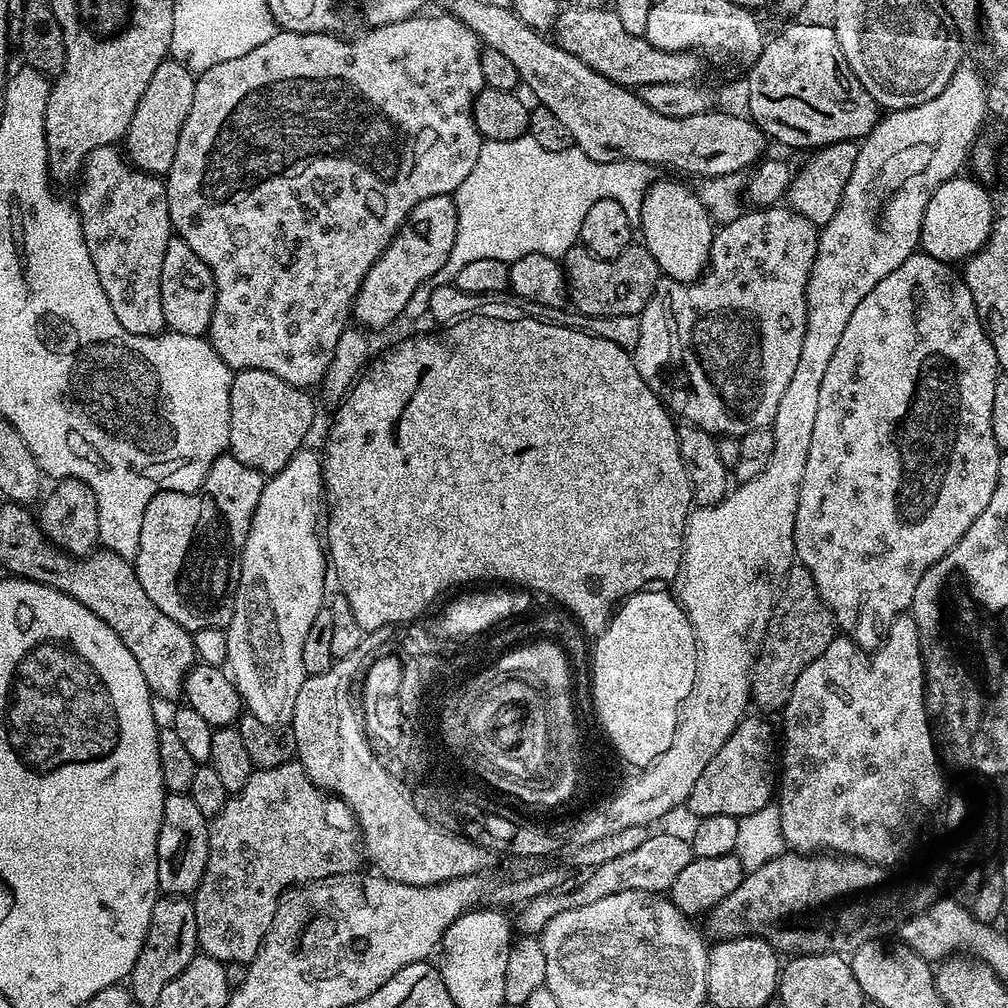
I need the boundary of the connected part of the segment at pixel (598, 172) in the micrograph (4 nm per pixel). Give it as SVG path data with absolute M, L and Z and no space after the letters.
M530 135L514 138L510 142L494 142L484 140L480 145L478 162L474 162L474 170L466 177L466 182L458 186L454 193L456 201L456 237L454 250L450 250L450 258L431 276L426 283L418 286L414 294L410 294L410 302L406 302L404 316L416 320L428 316L430 294L438 286L453 283L462 266L478 259L492 258L511 262L526 254L546 254L562 258L571 248L577 247L582 218L590 211L590 206L599 200L613 200L626 210L626 218L632 225L640 223L644 193L654 182L653 165L643 164L637 160L615 160L614 162L598 162L592 160L581 148L575 146L566 150L542 150L538 142Z

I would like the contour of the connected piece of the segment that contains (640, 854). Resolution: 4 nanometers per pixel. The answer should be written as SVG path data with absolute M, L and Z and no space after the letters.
M660 832L657 836L656 833L650 834L646 842L642 842L642 846L591 869L585 875L588 877L581 882L580 888L574 889L573 892L564 892L565 890L548 892L523 904L514 916L515 931L524 936L536 936L546 926L546 922L554 918L554 914L562 914L562 910L578 906L590 906L590 902L610 898L610 894L622 894L622 890L667 893L672 887L674 878L678 878L678 874L682 874L682 870L686 870L686 866L690 866L693 859L692 845L685 837L683 840L672 832Z

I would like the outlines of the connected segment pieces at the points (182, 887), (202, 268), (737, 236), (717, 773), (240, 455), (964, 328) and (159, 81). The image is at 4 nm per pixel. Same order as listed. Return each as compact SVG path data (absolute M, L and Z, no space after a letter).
M168 794L164 797L164 809L162 810L162 826L158 830L158 882L161 893L170 896L187 897L195 893L200 885L202 874L206 870L206 858L208 857L208 826L210 820L202 816L201 811L191 800L188 794Z
M178 238L169 240L166 254L162 258L162 314L165 325L178 334L204 336L210 326L216 301L216 283L210 268L186 242Z
M760 206L752 211L756 212L741 211L738 218L715 229L710 246L708 267L699 278L690 284L667 278L662 278L656 283L656 292L650 298L650 302L646 302L646 306L640 311L638 346L632 353L632 360L636 364L638 374L642 374L646 386L654 390L654 394L673 417L689 424L696 424L717 438L739 438L745 436L750 430L758 430L771 425L774 414L778 414L778 402L782 402L782 393L786 390L786 386L790 386L790 377L794 375L794 370L798 367L798 357L802 354L802 338L806 334L808 307L804 295L816 257L817 225L811 224L806 218L802 218L802 214L798 214L793 208L787 206Z
M745 715L734 734L726 738L722 750L710 758L698 782L694 782L694 790L690 790L686 801L686 808L693 812L693 817L726 814L739 818L773 803L778 788L778 756L774 748L772 752L772 728L763 715L752 715Z
M239 370L233 375L230 390L230 434L227 451L238 462L258 470L265 478L276 472L294 458L294 454L305 447L304 435L312 428L316 420L316 404L312 401L311 391L296 388L290 382L278 378L278 374L270 374L270 370Z
M917 250L910 258L906 258L906 262L902 262L902 266L898 266L898 270L886 274L886 278L882 278L882 282L878 282L878 286L874 286L874 290L870 290L870 294L866 294L866 298L862 298L862 302L858 302L854 314L850 314L850 322L846 322L846 330L842 330L842 338L838 342L838 347L834 350L829 364L826 365L822 386L818 386L818 415L814 417L814 434L810 437L810 454L806 454L806 474L802 474L802 486L798 490L798 510L794 518L796 560L810 570L810 574L814 578L814 586L818 590L822 602L826 602L826 606L834 614L837 629L848 639L853 640L857 649L860 650L875 650L880 647L888 627L899 616L905 615L911 609L914 590L918 590L918 582L922 582L922 574L926 574L926 570L930 570L930 566L934 566L934 562L938 562L946 553L954 550L954 546L962 538L962 534L966 534L966 530L970 530L970 526L974 526L974 518L978 518L978 514L982 514L982 510L986 510L986 505L990 503L990 497L993 496L994 490L998 486L998 466L1000 465L1002 449L998 446L998 442L994 442L994 429L990 423L990 417L994 407L994 382L1002 369L994 354L994 346L990 342L988 331L984 329L984 323L980 321L980 315L974 306L974 298L970 298L970 290L966 286L963 275L957 269L955 272L952 268L955 267L951 263L928 256L923 250Z
M174 59L163 60L158 70L154 70L154 78L150 78L150 86L146 86L146 94L142 94L122 141L123 151L135 168L152 176L167 177L170 166L174 166L178 134L182 134L186 114L190 114L190 105L194 103L195 85L194 73Z

